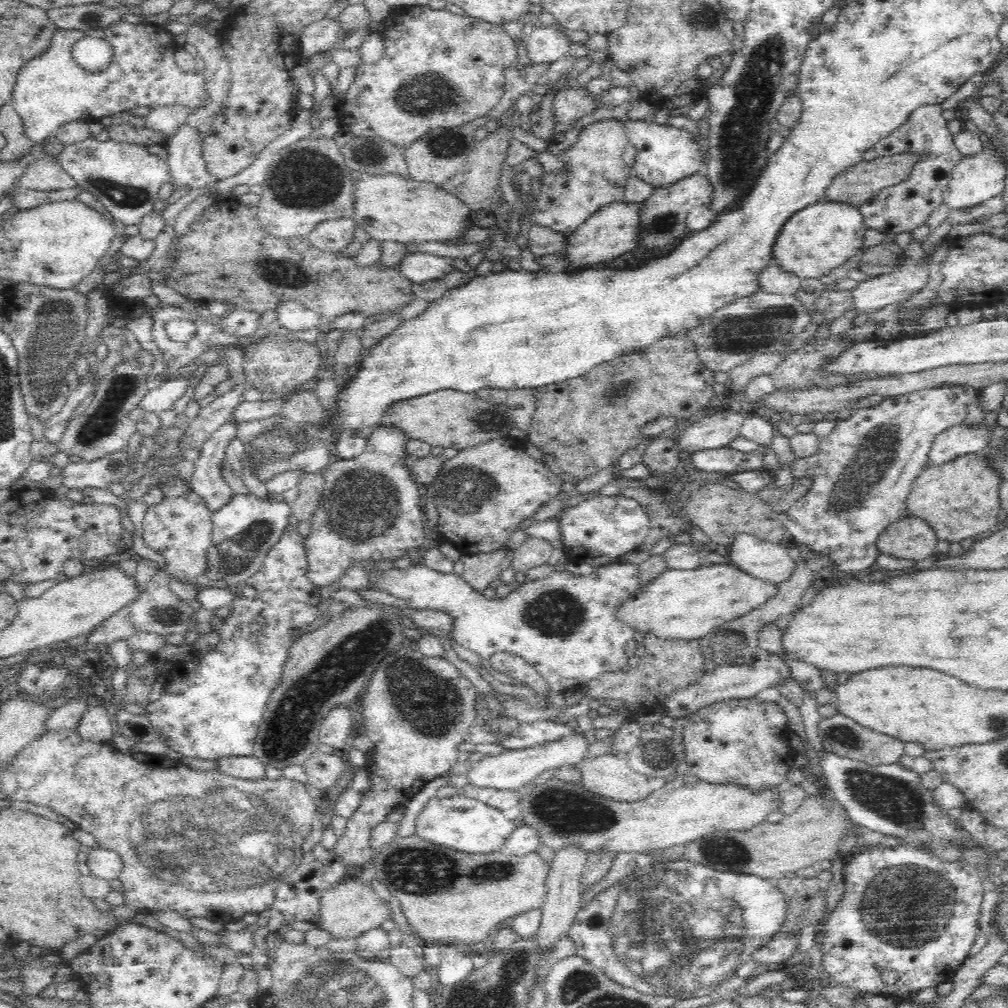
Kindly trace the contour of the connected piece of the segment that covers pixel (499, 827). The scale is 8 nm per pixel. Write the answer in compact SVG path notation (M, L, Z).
M432 798L417 818L416 834L430 842L464 852L498 852L503 850L509 836L520 822L509 820L503 810L488 803L472 799L472 808L448 808L444 799Z

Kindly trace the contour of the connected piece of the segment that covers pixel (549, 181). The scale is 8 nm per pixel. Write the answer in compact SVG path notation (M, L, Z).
M617 118L601 119L580 130L576 143L558 156L564 168L558 172L544 172L541 177L540 193L530 208L532 225L566 236L596 212L614 202L621 202L628 180L633 176L623 158L629 145L624 122Z

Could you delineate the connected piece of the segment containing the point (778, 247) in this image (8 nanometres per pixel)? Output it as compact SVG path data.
M833 201L815 203L796 212L776 237L771 250L772 263L800 278L816 280L828 276L834 268L846 264L852 256L857 256L867 227L859 208Z

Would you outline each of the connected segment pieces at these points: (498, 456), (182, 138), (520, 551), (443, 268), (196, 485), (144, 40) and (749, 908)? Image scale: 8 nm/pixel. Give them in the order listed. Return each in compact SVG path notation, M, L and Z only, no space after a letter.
M508 436L462 449L455 457L446 461L435 478L433 486L439 514L439 532L463 555L491 553L502 548L510 534L520 526L520 522L534 517L544 505L563 493L564 480L543 463L532 458L526 452L525 443L526 440Z
M184 122L171 136L166 149L169 151L167 160L176 188L189 186L202 189L211 180L207 163L204 159L204 135Z
M528 536L515 550L513 567L517 571L525 573L528 569L534 568L534 566L546 564L546 562L550 562L554 549L554 546L548 540Z
M417 251L408 253L398 264L399 276L412 284L426 284L453 270L453 259Z
M231 418L229 422L222 424L219 430L201 444L199 458L194 462L190 488L203 496L214 511L228 504L234 496L228 482L220 473L220 467L221 461L225 460L226 446L238 438L239 424L238 418Z
M120 21L114 27L93 35L104 36L114 45L114 53L110 64L100 72L92 72L82 68L73 55L73 46L85 37L76 30L60 29L54 37L50 48L39 57L33 58L24 65L19 72L16 88L14 88L11 103L14 110L22 119L24 129L31 140L38 146L69 122L86 121L99 122L101 118L126 112L137 106L156 107L170 104L189 104L192 110L200 104L209 105L206 91L204 91L204 75L202 72L185 73L174 61L174 54L182 46L176 41L176 35L170 33L165 23L156 24L142 22L138 24Z
M684 861L666 864L652 863L625 876L612 888L598 894L591 903L584 904L568 933L573 939L575 952L579 957L584 957L589 963L601 968L608 978L622 986L632 987L644 994L672 994L672 996L680 996L680 998L696 998L696 994L700 994L701 1000L710 1000L713 998L713 991L728 978L736 975L737 967L748 962L752 953L766 946L778 931L785 914L785 900L773 883L771 880L750 874L725 873L714 869L710 864L704 866Z

